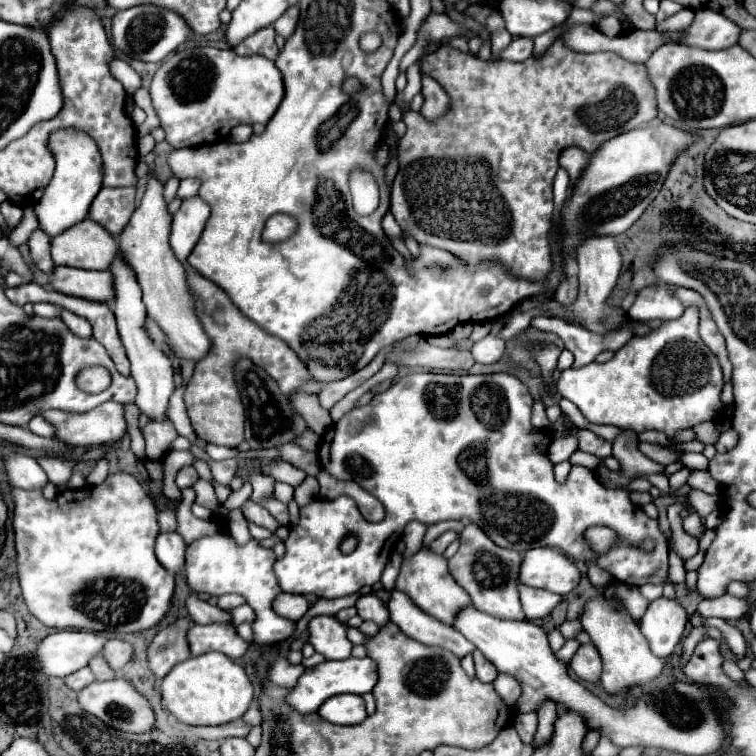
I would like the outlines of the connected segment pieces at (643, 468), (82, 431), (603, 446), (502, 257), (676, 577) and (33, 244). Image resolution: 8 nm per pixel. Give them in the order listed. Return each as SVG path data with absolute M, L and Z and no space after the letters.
M621 429L621 433L613 441L613 457L621 461L621 473L629 477L637 477L639 473L663 473L665 465L647 459L637 445L639 441L633 429Z
M101 403L91 411L71 415L67 411L45 411L43 417L57 427L57 437L73 447L101 447L125 435L121 403Z
M571 425L571 429L569 429L567 433L571 433L571 431L577 431L577 435L579 435L579 449L581 449L581 451L593 453L593 455L597 455L597 457L609 457L609 455L611 455L611 443L605 441L605 439L601 439L601 437L595 435L593 431L575 429L573 425Z
M557 39L543 57L529 57L521 63L515 61L481 61L479 57L471 53L463 53L459 49L453 49L449 45L441 45L435 53L427 55L421 63L421 71L431 75L451 97L451 105L445 113L445 117L439 117L437 121L427 121L419 112L409 111L403 114L403 121L407 123L407 133L401 137L399 143L399 159L401 167L393 183L391 191L391 213L395 221L401 225L403 231L413 235L417 243L433 245L439 249L445 249L457 257L461 257L465 263L475 265L483 259L495 259L501 261L513 275L525 277L525 279L543 279L551 269L551 257L549 257L549 243L547 233L551 229L551 217L553 217L553 177L559 169L559 155L565 147L579 147L591 154L597 150L601 141L607 141L609 137L615 137L617 133L637 129L657 117L655 107L655 93L653 85L649 85L649 77L645 73L645 65L641 63L627 63L621 57L615 57L615 53L577 53L563 45L561 39Z
M669 547L668 583L684 583L686 571L683 560Z
M35 229L31 233L29 241L27 241L29 255L31 255L35 267L41 269L41 271L45 271L45 273L51 273L53 267L55 267L53 261L51 261L51 257L49 257L49 241L51 241L51 237L45 235L41 229Z

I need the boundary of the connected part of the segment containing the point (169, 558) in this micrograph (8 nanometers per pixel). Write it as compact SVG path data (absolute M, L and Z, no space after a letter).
M159 533L157 535L157 545L155 545L155 555L157 561L173 575L181 573L185 567L185 551L187 543L179 533Z

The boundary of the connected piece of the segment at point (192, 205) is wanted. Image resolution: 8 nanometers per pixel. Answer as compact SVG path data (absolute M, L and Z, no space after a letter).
M199 197L181 203L181 209L173 215L169 243L179 261L187 261L205 229L203 225L207 223L209 215L209 205Z

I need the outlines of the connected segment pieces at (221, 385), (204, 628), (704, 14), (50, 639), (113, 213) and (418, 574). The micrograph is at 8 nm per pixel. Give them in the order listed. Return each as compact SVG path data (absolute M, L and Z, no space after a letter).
M185 263L185 273L187 273L187 285L193 291L197 319L201 321L207 337L211 339L209 353L195 365L195 373L185 389L187 413L201 441L223 447L237 447L243 441L243 421L245 421L245 407L233 381L233 361L237 361L237 357L249 357L255 365L269 371L269 375L279 383L281 393L291 393L293 389L309 381L311 375L303 365L303 361L297 357L297 353L285 341L265 333L261 327L249 321L233 305L233 301L221 287L199 275L189 263Z
M193 623L187 631L187 643L191 649L191 655L203 655L209 651L219 651L231 659L239 659L249 645L237 635L233 625L197 625Z
M697 9L695 13L695 21L689 25L687 37L681 43L699 45L703 49L725 49L737 43L741 29L733 21L709 9Z
M57 631L39 641L35 657L47 677L67 677L87 665L107 639L91 631Z
M103 187L91 203L89 219L103 225L113 237L119 237L135 211L135 189Z
M423 547L413 557L403 559L401 573L395 581L395 591L405 593L419 609L423 609L427 615L439 619L445 625L453 625L455 617L471 605L469 593L465 593L465 589L461 589L461 585L457 585L457 581L453 581L451 573L447 571L447 561L441 555L431 553L427 547Z

